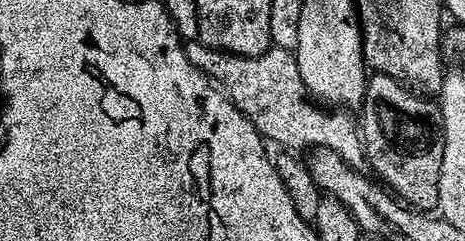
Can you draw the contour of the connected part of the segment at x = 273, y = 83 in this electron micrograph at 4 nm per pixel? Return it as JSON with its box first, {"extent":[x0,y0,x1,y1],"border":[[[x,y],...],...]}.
{"extent":[184,41,365,168],"border":[[[190,41],[184,42],[184,51],[190,64],[194,64],[194,68],[201,70],[211,82],[221,87],[234,108],[248,117],[269,143],[277,142],[280,148],[292,152],[308,152],[313,148],[333,150],[348,166],[360,168],[365,165],[364,143],[353,115],[351,118],[348,115],[351,113],[333,112],[313,101],[304,89],[293,51],[270,48],[262,56],[247,58]]]}

